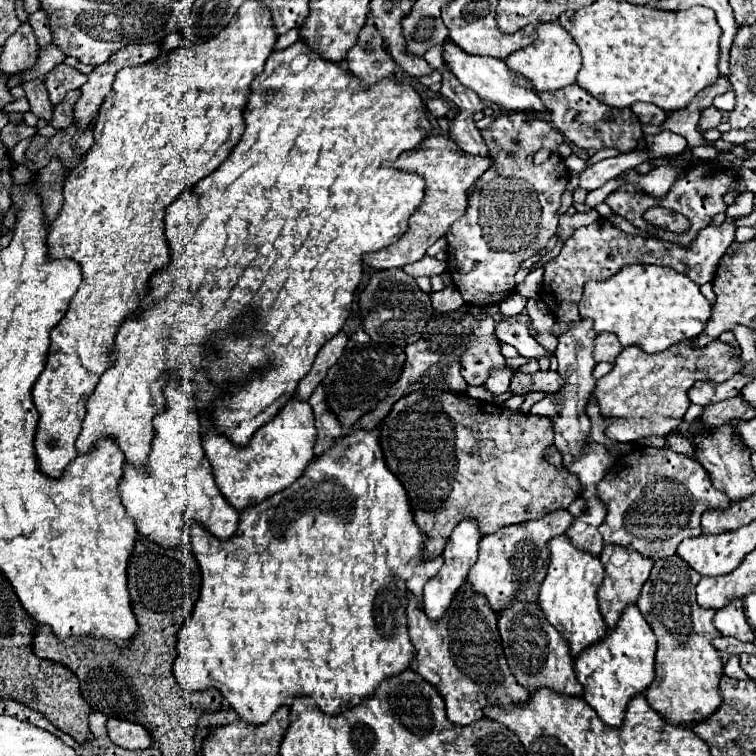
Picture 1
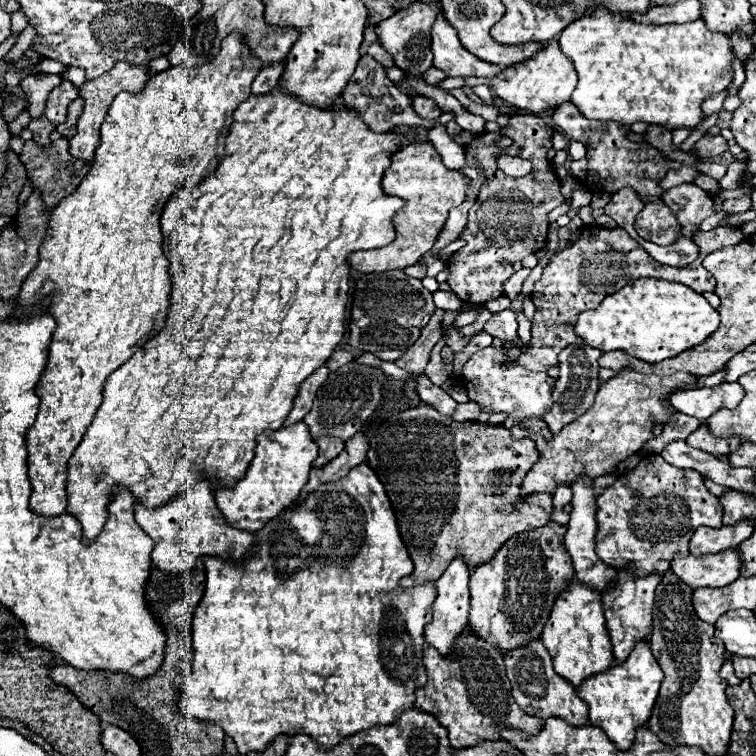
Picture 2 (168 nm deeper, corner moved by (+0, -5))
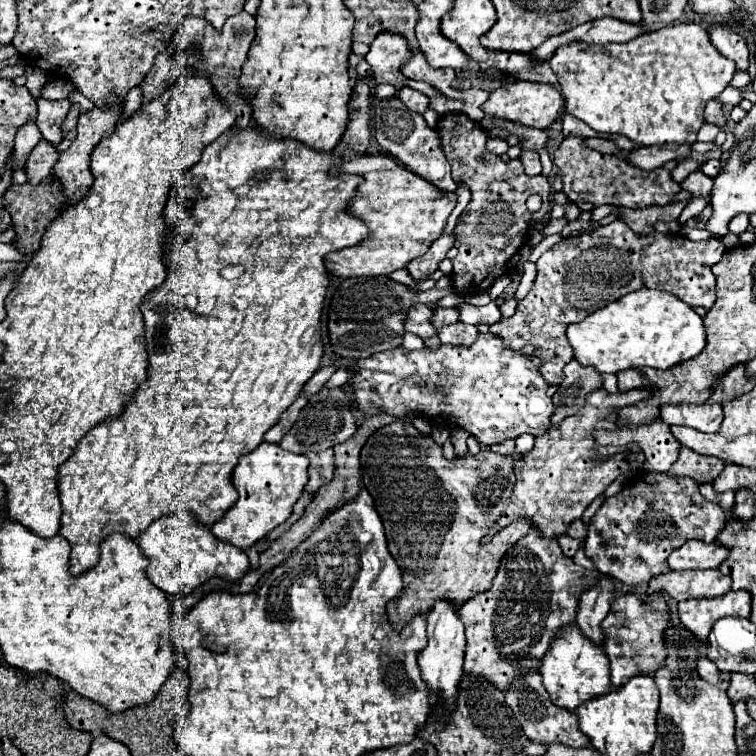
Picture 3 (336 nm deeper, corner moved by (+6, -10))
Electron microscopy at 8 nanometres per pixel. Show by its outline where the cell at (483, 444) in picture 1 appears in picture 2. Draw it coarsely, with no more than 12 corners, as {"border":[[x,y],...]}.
{"border":[[426,403],[384,417],[368,465],[414,573],[484,563],[546,525],[538,449]]}

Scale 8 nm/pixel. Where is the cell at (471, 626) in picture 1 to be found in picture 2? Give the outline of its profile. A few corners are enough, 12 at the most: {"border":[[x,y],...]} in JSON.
{"border":[[470,625],[426,647],[426,697],[452,747],[540,731],[510,693],[500,649]]}

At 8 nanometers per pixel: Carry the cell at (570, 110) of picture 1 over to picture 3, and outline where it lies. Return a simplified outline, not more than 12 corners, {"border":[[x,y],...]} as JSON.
{"border":[[568,136],[554,152],[580,210],[664,206],[680,186]]}

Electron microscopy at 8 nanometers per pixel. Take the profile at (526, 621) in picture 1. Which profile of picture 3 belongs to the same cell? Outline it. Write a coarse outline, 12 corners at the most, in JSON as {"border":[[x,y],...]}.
{"border":[[540,674],[506,690],[528,740],[588,748],[578,716],[550,702]]}

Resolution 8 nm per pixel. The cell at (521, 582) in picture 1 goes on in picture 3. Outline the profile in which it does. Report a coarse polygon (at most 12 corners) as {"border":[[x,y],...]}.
{"border":[[530,530],[460,610],[464,672],[538,672],[602,574]]}

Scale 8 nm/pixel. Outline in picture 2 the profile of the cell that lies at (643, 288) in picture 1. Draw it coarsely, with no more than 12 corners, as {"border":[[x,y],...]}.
{"border":[[636,279],[580,313],[600,351],[660,363],[718,329],[694,289]]}

